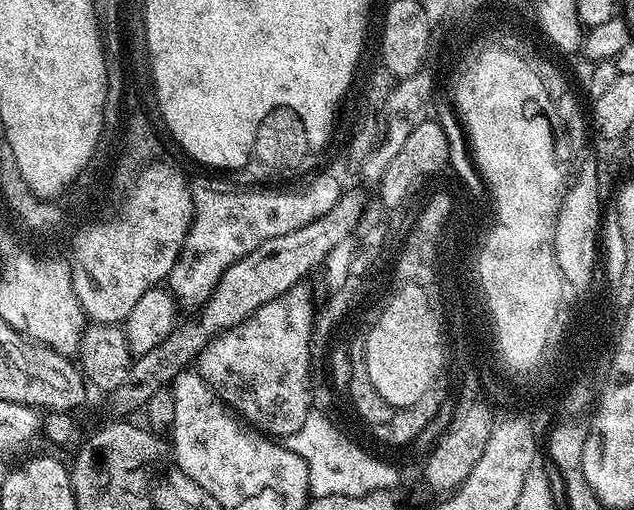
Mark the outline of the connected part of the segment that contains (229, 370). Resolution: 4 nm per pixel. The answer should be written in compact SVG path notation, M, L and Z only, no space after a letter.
M299 283L293 289L271 302L264 303L250 317L239 325L224 330L211 338L196 358L196 372L204 384L213 391L215 398L225 401L247 425L271 439L285 439L300 427L300 419L305 419L312 408L312 393L306 387L306 342L315 340L314 324L316 305L310 302L310 293L305 284Z

